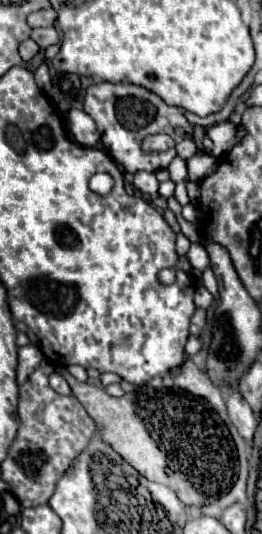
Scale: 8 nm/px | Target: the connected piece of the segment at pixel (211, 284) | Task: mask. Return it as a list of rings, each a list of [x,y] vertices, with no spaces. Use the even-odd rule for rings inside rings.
[[[207,268],[205,272],[203,272],[203,286],[213,294],[213,298],[215,300],[219,300],[219,292],[217,292],[217,280],[215,280],[215,274],[213,274],[213,270],[211,268]]]

